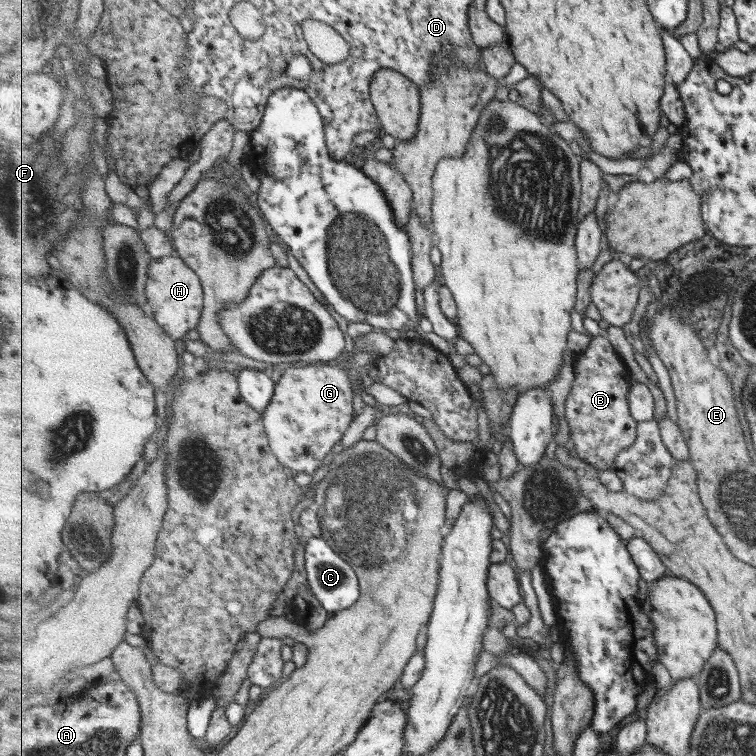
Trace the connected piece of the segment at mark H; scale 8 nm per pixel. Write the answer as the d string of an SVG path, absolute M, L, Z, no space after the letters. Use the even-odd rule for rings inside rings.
M177 254L158 258L157 260L152 261L150 265L146 293L148 303L152 308L151 314L159 324L162 324L165 327L165 330L175 340L177 340L177 338L185 339L186 334L190 330L197 329L199 323L202 321L205 294L201 279L199 278L199 275L187 266L186 262Z

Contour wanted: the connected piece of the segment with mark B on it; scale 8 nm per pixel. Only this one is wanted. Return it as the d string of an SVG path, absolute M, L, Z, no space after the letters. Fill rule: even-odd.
M605 335L593 337L587 350L574 357L573 372L575 379L565 401L565 418L569 424L569 432L577 458L591 464L597 472L615 471L615 460L619 458L623 449L635 444L638 435L638 422L629 410L629 388L632 387L631 374Z

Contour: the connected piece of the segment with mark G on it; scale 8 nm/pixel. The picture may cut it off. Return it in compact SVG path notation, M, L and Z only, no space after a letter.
M339 364L306 365L286 369L276 382L272 401L262 414L271 450L279 462L296 473L302 472L311 476L318 474L319 469L327 470L333 462L334 451L341 444L341 436L355 420L355 398L359 398L359 394L363 396L363 390L367 390L367 382L349 378L347 369L339 369Z

